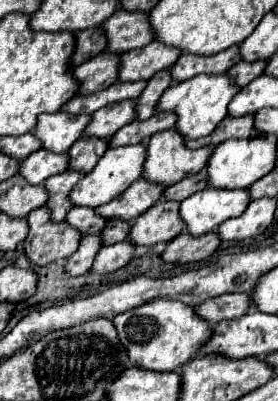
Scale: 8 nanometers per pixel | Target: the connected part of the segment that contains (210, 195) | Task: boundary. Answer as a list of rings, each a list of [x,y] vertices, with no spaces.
[[[204,188],[198,194],[186,198],[180,206],[186,230],[194,236],[214,232],[222,222],[242,216],[250,204],[248,190],[228,188]]]

